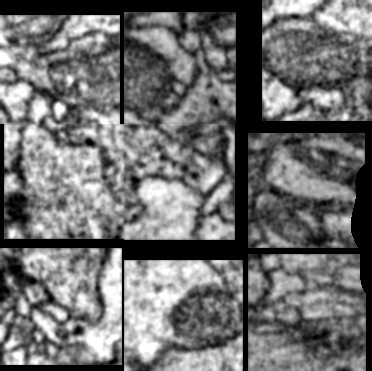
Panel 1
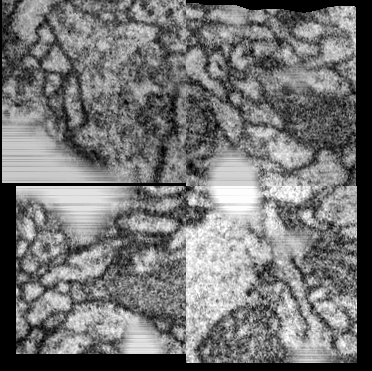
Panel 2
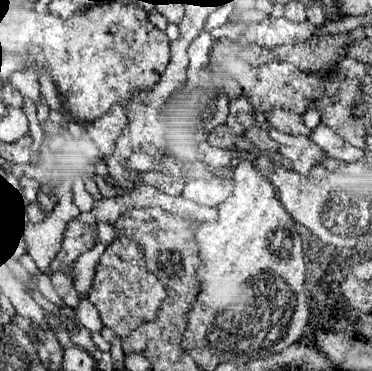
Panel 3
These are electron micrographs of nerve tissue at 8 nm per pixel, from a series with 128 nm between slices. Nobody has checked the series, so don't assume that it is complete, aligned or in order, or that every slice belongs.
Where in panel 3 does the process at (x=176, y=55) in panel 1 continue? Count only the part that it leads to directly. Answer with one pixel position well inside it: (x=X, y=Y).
(x=303, y=154)

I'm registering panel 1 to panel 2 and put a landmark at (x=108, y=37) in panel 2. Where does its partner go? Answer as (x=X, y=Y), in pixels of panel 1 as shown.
(x=72, y=159)

